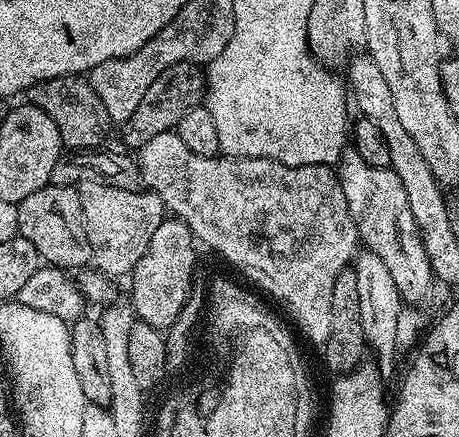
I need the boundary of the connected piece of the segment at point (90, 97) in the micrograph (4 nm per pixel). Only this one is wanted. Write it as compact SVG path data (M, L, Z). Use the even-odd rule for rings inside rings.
M69 74L63 78L53 78L47 82L36 84L24 91L24 98L31 106L38 106L56 123L60 128L62 145L70 152L90 152L106 138L106 133L112 129L111 123L107 121L106 110L100 104L96 92L90 87L85 77L77 74Z

